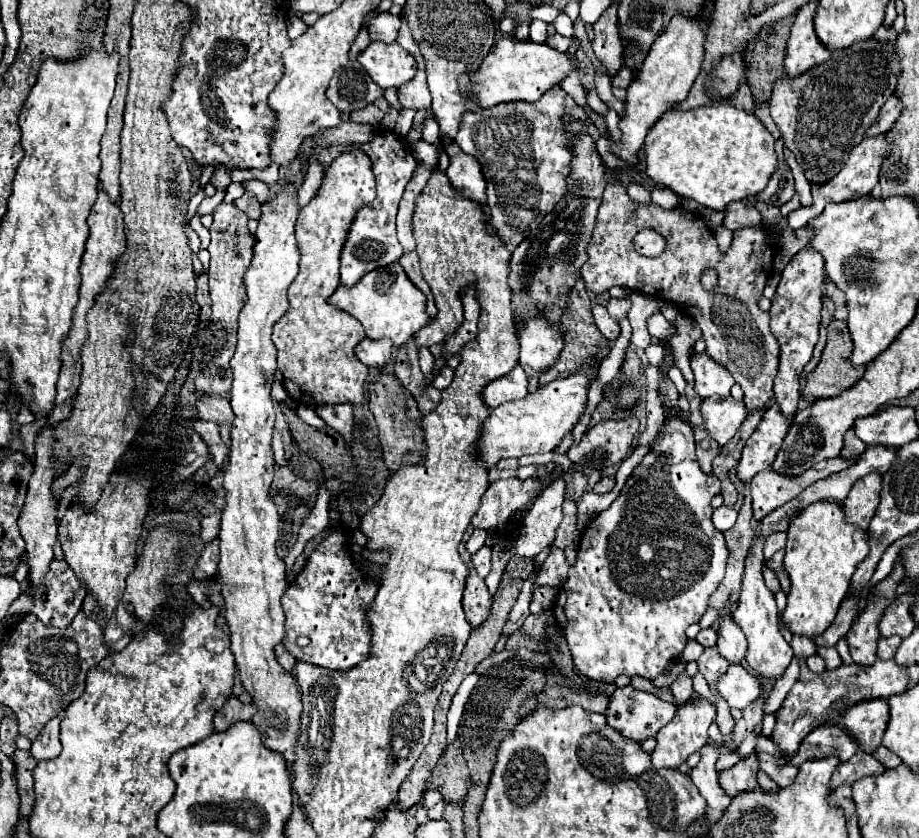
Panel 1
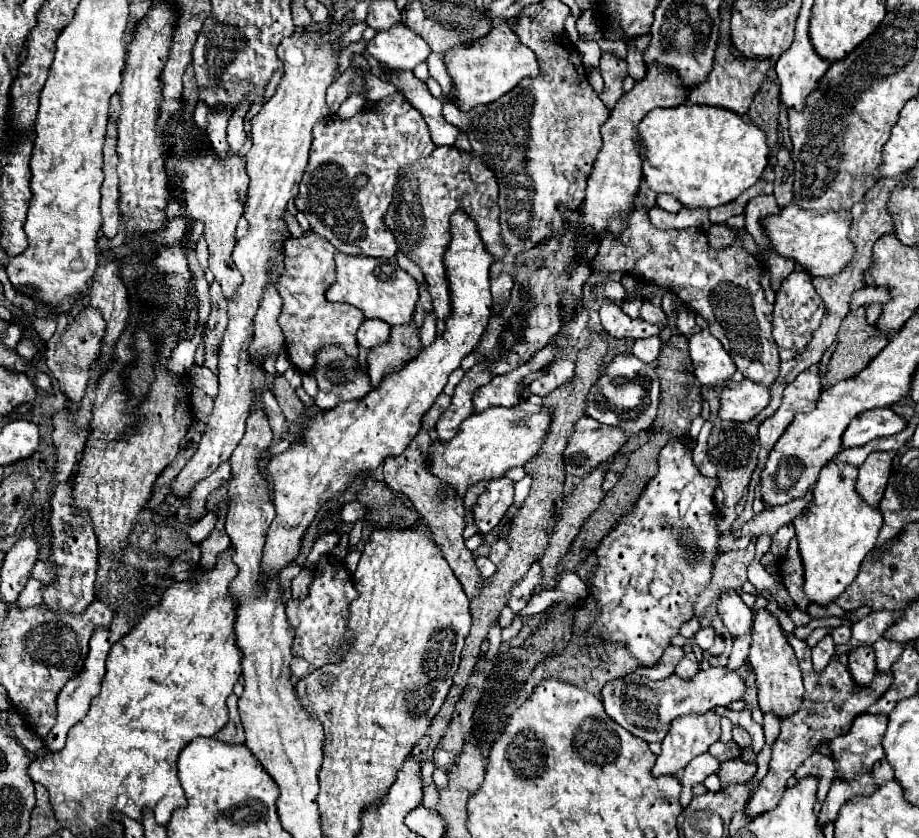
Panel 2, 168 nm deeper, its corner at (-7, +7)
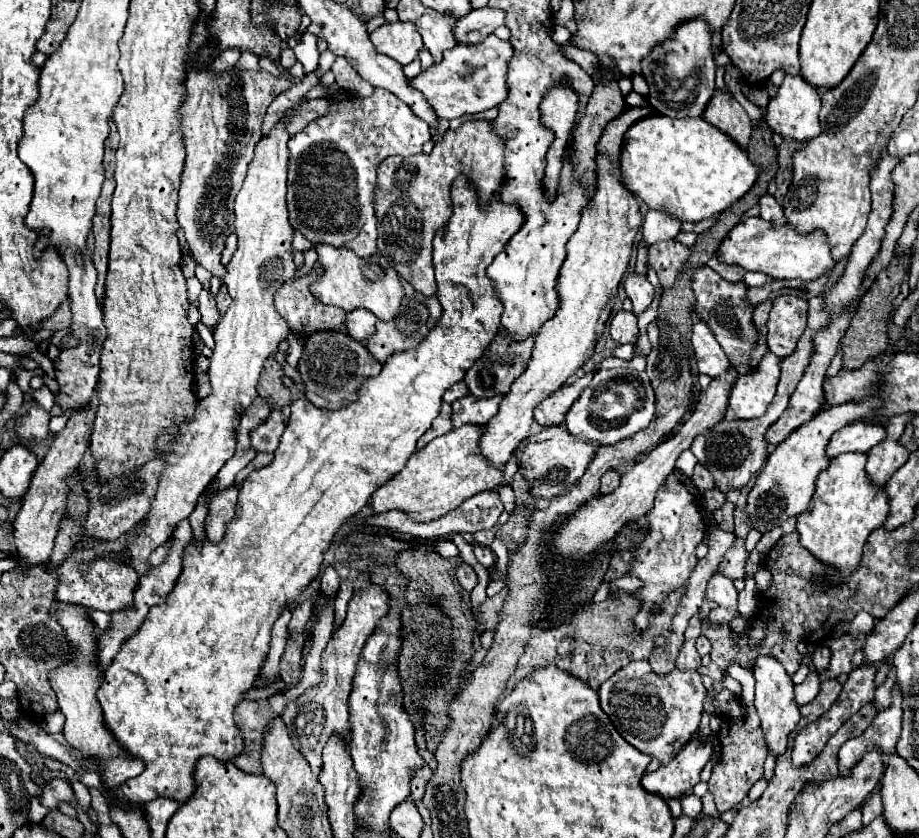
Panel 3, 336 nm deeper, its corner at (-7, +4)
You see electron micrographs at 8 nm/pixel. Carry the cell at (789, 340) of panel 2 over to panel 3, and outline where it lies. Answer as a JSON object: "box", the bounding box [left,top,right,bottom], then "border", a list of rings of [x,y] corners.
{"box":[767,295,807,357],"border":[[[781,295],[773,301],[767,321],[767,345],[777,357],[793,355],[797,341],[807,325],[807,301],[791,295]]]}

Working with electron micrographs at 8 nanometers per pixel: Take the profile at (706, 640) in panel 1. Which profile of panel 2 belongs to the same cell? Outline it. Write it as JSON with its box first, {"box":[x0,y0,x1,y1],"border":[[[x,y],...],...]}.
{"box":[693,626,715,652],"border":[[[707,626],[707,628],[701,628],[701,630],[693,636],[693,642],[705,652],[705,650],[709,650],[709,648],[713,646],[713,638],[715,638],[715,632],[713,632],[711,626]]]}

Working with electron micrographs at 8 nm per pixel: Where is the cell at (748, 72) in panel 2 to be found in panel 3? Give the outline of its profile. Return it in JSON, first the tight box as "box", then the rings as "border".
{"box":[703,89,753,147],"border":[[[715,89],[711,103],[703,111],[703,119],[709,123],[715,123],[715,127],[725,131],[741,147],[747,147],[753,125],[745,109],[737,101],[733,101],[731,93],[723,89]]]}

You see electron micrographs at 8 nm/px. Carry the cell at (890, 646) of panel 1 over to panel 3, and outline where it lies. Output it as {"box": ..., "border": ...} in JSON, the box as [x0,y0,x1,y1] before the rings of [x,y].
{"box":[873,663,895,711],"border":[[[889,663],[889,675],[887,675],[887,679],[877,687],[875,699],[873,699],[873,703],[875,703],[875,707],[877,707],[879,711],[881,711],[881,707],[887,707],[887,705],[889,705],[889,695],[891,695],[893,685],[895,685],[895,667]]]}

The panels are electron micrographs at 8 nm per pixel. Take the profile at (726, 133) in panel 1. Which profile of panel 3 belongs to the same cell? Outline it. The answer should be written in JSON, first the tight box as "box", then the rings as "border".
{"box":[621,115,759,221],"border":[[[651,115],[625,133],[621,153],[623,181],[651,209],[667,209],[681,221],[703,221],[741,199],[757,181],[759,167],[727,133],[703,117],[671,119]]]}

